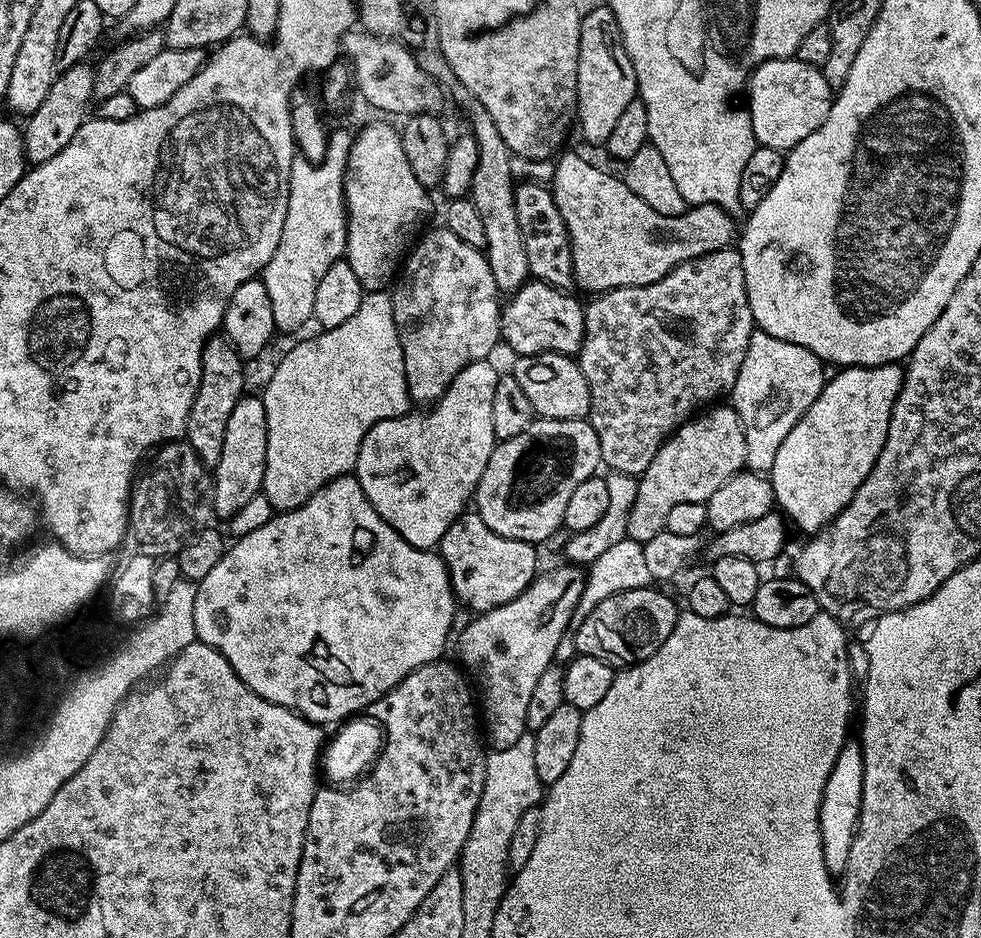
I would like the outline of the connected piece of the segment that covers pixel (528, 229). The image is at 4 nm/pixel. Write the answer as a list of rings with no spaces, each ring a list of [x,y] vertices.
[[[540,184],[515,185],[514,214],[518,214],[518,230],[522,230],[522,246],[526,246],[528,271],[537,280],[568,290],[573,287],[571,240],[566,223],[558,212],[551,191]]]

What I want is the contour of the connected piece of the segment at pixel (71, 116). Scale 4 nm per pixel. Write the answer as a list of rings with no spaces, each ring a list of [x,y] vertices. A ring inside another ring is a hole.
[[[87,63],[70,66],[70,70],[59,73],[53,79],[46,98],[42,98],[42,106],[27,117],[28,125],[23,125],[24,155],[29,165],[35,166],[54,158],[54,154],[62,151],[78,134],[89,115],[88,104],[93,103],[94,71]]]

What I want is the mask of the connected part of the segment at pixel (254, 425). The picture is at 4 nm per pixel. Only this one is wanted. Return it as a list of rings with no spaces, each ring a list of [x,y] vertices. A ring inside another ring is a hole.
[[[245,394],[226,422],[226,438],[222,442],[222,458],[218,458],[212,481],[212,510],[221,521],[226,522],[250,498],[261,495],[266,470],[266,406],[259,395]]]

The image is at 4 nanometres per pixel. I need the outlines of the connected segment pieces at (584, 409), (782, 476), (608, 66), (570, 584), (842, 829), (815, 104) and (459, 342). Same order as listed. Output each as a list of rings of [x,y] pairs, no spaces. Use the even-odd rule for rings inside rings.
[[[544,352],[542,355],[517,357],[514,362],[512,375],[525,391],[526,398],[530,399],[533,413],[541,419],[585,419],[591,413],[589,383],[573,357]]]
[[[899,363],[880,364],[876,368],[845,367],[837,372],[840,373],[825,383],[818,398],[808,407],[806,414],[802,414],[794,430],[782,438],[782,446],[778,446],[778,455],[774,458],[770,473],[772,494],[779,511],[807,534],[815,534],[825,528],[848,505],[850,498],[854,498],[866,474],[874,470],[874,462],[878,462],[878,454],[882,454],[882,446],[890,430],[894,402],[904,381],[904,368]]]
[[[606,6],[600,8],[592,8],[583,13],[580,17],[580,41],[578,42],[578,98],[576,99],[576,120],[578,128],[580,124],[580,132],[584,135],[584,140],[588,144],[607,145],[611,132],[614,130],[614,125],[618,123],[618,118],[626,110],[626,106],[630,106],[632,100],[637,99],[638,93],[636,90],[636,75],[634,74],[634,66],[630,62],[630,54],[626,54],[626,46],[622,42],[622,34],[618,30],[618,18],[614,18],[614,14]]]
[[[577,563],[562,564],[549,572],[541,571],[512,601],[479,613],[465,628],[459,629],[459,663],[474,681],[482,732],[493,749],[514,746],[529,731],[526,709],[534,685],[542,670],[556,660],[558,642],[569,628],[572,611],[583,594],[585,569]]]
[[[845,739],[834,766],[828,769],[826,786],[820,799],[820,845],[829,877],[840,878],[848,870],[850,846],[860,823],[860,807],[864,801],[864,749],[859,739]]]
[[[801,57],[767,60],[749,77],[748,109],[751,126],[761,147],[791,151],[802,138],[808,137],[825,121],[834,99],[834,90],[823,71]]]
[[[439,226],[433,232],[425,231],[417,239],[402,265],[402,275],[395,281],[390,295],[394,322],[404,355],[408,394],[413,401],[434,402],[447,390],[450,382],[454,382],[462,369],[470,366],[470,362],[489,359],[496,343],[501,343],[502,304],[501,301],[496,301],[498,289],[494,274],[490,274],[488,257],[481,249],[466,245],[445,226]]]

